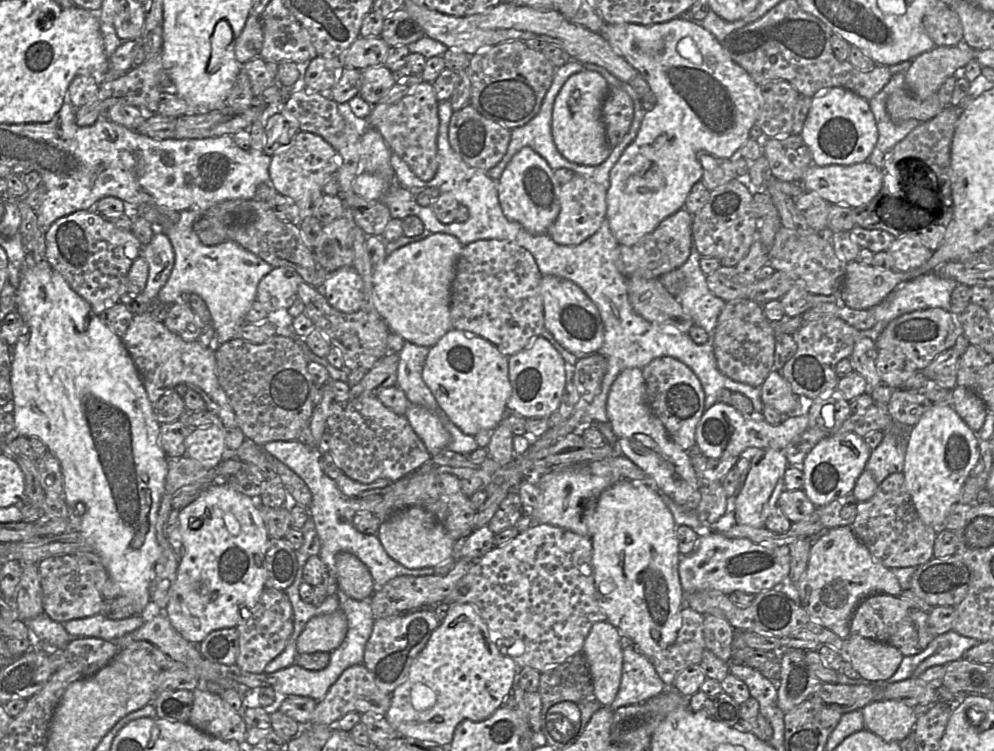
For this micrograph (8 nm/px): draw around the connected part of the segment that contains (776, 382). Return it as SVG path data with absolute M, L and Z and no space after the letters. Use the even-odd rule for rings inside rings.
M773 370L760 387L764 405L772 406L786 417L801 406L801 398L797 396L788 381L778 370Z

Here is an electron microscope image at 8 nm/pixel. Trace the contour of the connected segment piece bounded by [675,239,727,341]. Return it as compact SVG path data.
M692 239L690 256L688 257L687 261L679 268L684 275L684 287L682 288L680 293L675 297L681 303L684 311L692 317L692 319L694 320L695 326L699 326L699 327L705 329L705 331L708 334L708 341L714 341L718 317L721 314L721 312L723 311L723 309L727 303L724 300L722 300L721 298L715 296L709 290L709 288L707 286L707 275L705 275L704 272L700 268L700 259L701 258L702 258L702 256L697 251L695 244L693 243L693 239Z

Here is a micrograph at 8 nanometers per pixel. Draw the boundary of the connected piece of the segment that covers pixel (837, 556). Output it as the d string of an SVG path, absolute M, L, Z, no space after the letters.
M850 526L823 531L811 546L807 569L796 585L799 605L812 619L842 639L851 635L850 619L862 599L873 593L901 594L898 579L889 568L873 558L865 545L854 536Z

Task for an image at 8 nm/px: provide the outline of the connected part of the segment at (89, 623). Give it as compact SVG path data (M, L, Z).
M99 613L91 617L68 621L63 626L72 638L93 637L112 641L140 628L143 624L144 621L140 615L113 620Z

